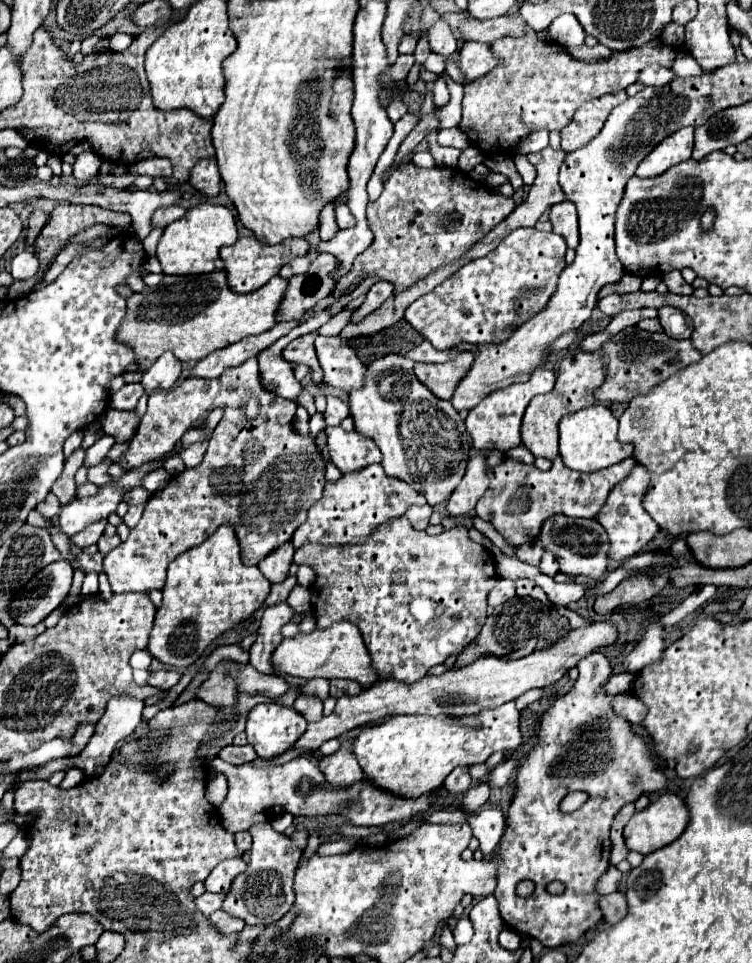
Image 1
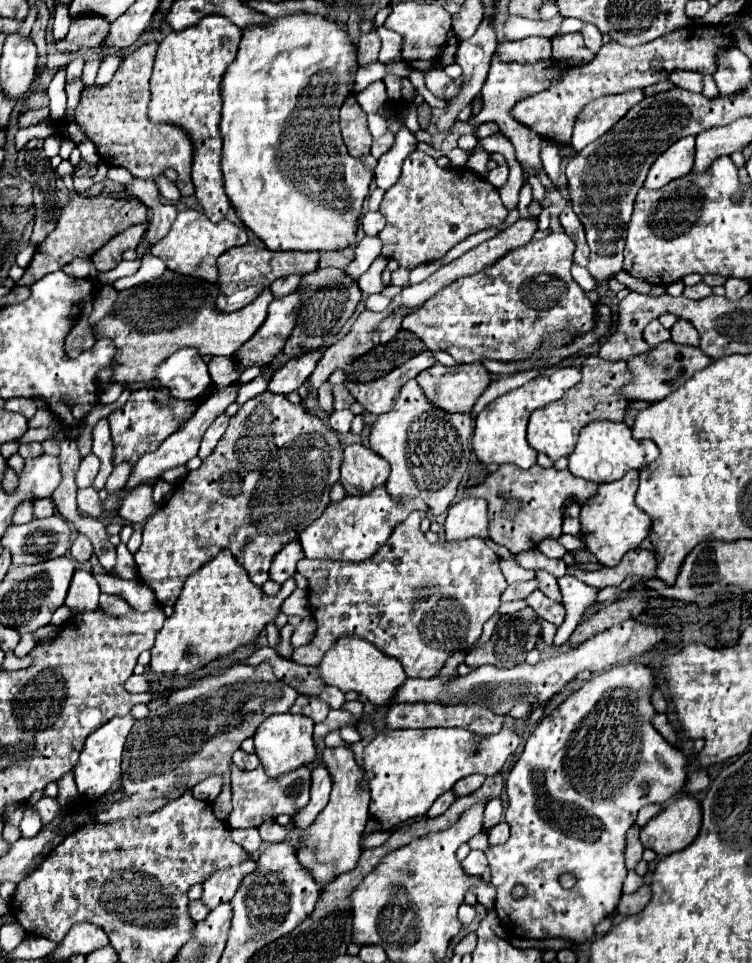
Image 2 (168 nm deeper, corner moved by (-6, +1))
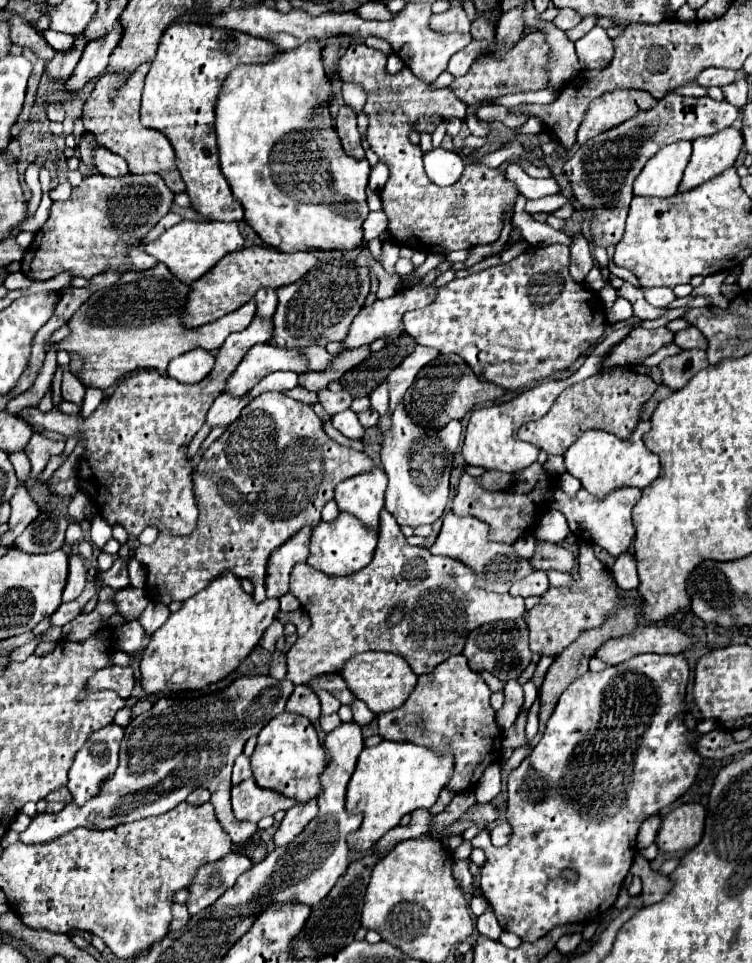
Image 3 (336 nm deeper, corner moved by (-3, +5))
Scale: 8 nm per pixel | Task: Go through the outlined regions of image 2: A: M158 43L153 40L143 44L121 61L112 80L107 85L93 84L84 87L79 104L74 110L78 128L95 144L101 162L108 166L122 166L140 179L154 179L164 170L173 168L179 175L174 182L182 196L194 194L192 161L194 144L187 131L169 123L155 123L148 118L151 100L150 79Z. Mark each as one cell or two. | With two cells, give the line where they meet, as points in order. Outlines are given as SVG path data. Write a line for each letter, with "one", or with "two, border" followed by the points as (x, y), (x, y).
A: one

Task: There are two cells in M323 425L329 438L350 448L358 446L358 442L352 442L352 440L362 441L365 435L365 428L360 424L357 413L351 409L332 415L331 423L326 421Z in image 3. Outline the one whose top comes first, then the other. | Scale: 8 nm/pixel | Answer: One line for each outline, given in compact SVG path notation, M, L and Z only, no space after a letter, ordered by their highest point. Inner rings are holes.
M351 409L332 415L331 425L349 440L362 441L365 435L365 428L360 424L357 413Z
M326 421L323 423L326 434L328 434L329 438L335 440L340 445L344 445L350 448L354 448L354 446L358 446L358 442L352 442L352 440L346 439L346 437L341 434L334 426L331 425L330 422Z

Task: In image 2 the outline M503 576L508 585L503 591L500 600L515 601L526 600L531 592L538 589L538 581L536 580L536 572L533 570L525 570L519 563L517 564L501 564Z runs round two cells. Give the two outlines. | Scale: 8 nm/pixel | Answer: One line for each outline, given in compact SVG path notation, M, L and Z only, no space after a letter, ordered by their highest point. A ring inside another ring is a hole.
M519 563L517 564L501 564L501 570L503 570L503 576L508 584L515 583L517 581L528 581L536 579L536 572L533 570L525 570Z
M536 579L517 581L507 585L507 588L503 591L500 600L526 600L527 596L531 595L531 592L534 592L536 589L538 589L538 581Z

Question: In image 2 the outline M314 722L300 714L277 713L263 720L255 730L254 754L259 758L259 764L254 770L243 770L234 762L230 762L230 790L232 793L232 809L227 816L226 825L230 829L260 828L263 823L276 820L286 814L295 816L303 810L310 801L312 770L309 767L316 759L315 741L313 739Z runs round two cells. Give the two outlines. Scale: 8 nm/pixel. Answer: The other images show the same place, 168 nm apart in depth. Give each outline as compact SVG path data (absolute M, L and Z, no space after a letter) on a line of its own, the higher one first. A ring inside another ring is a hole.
M277 713L263 720L255 730L253 740L254 754L257 754L259 763L265 767L267 776L276 777L292 772L299 766L312 764L316 759L313 732L313 720L307 716L300 716L300 714Z
M230 762L230 790L232 793L232 809L227 816L226 825L230 829L260 828L263 823L276 820L286 814L295 816L310 801L312 770L309 765L299 766L292 772L276 777L267 776L261 763L254 770L243 770L234 762Z

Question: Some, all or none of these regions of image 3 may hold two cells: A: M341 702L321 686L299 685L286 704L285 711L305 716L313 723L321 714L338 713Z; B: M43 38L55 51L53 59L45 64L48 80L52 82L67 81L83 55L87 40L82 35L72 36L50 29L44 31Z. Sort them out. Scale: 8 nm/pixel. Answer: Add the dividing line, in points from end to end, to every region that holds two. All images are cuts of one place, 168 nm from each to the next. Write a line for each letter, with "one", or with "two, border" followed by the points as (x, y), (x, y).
A: two, border (311, 687), (310, 689), (319, 699), (321, 713)
B: two, border (75, 36), (75, 41), (69, 51), (55, 53)

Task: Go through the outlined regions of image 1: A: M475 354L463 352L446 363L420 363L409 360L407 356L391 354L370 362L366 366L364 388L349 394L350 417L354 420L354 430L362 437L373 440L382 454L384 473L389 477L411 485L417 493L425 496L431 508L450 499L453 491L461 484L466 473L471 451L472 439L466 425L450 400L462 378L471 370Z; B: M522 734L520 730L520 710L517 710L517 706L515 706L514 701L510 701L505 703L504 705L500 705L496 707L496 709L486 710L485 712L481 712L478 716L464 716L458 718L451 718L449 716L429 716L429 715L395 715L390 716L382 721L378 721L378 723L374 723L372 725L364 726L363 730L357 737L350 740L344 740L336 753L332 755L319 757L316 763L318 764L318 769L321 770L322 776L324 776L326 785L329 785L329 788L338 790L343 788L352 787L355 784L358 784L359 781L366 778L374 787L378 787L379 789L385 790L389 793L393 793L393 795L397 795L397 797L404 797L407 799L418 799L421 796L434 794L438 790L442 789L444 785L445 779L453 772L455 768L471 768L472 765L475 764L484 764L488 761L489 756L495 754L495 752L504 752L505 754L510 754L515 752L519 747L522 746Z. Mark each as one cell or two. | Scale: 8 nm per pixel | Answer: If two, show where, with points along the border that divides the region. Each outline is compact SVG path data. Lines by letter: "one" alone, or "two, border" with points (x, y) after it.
A: two, border (415, 362), (413, 372), (416, 378), (436, 396), (449, 401)
B: two, border (351, 741), (349, 749), (358, 762), (364, 777)

